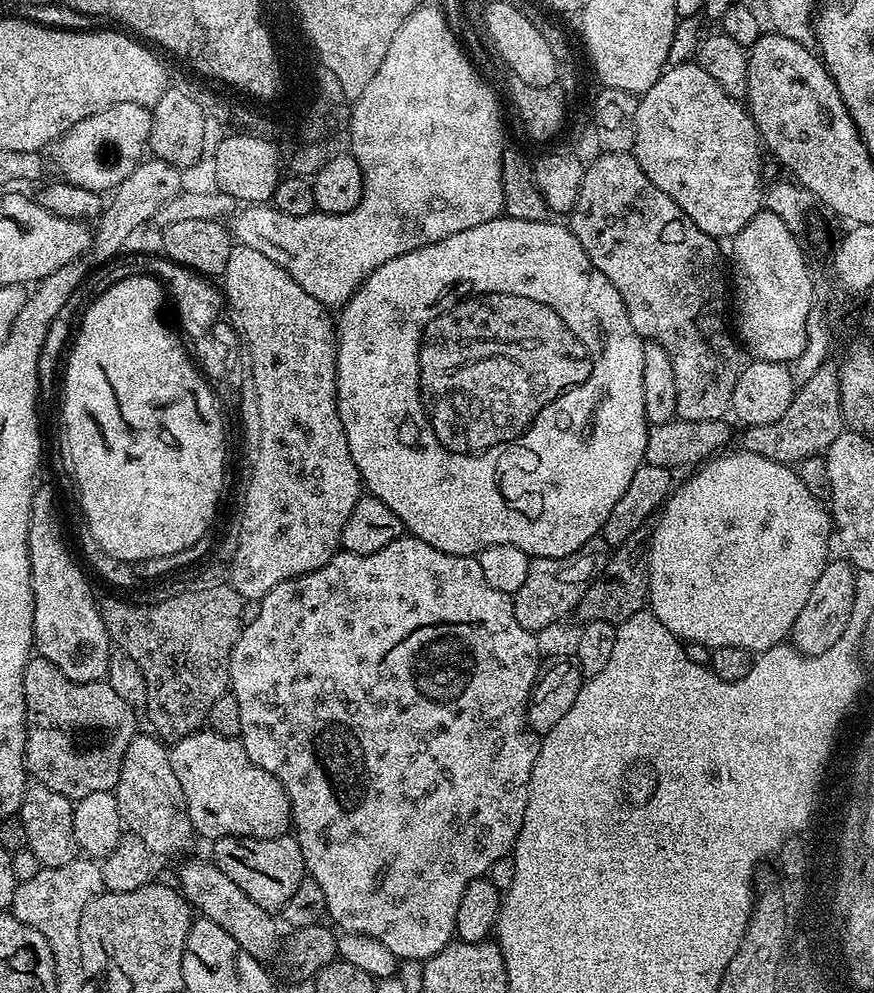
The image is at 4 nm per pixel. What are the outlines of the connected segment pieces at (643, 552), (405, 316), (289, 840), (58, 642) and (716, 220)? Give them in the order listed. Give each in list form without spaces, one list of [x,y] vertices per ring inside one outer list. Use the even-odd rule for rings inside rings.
[[[641,530],[630,534],[626,542],[615,545],[616,552],[607,557],[606,563],[600,569],[599,576],[592,585],[582,594],[578,602],[575,615],[581,616],[581,621],[597,620],[607,624],[619,625],[626,622],[634,614],[645,611],[648,602],[648,545],[650,536],[647,531]]]
[[[501,215],[490,222],[482,222],[482,226],[470,226],[470,230],[462,230],[462,234],[450,234],[450,238],[442,238],[433,244],[422,246],[418,250],[410,250],[406,254],[398,254],[398,258],[390,258],[390,262],[382,262],[374,274],[370,274],[360,283],[356,293],[339,309],[336,324],[336,405],[338,418],[342,422],[342,430],[346,434],[346,442],[350,446],[350,458],[354,458],[354,466],[358,466],[363,487],[371,495],[376,496],[404,523],[405,529],[411,535],[417,536],[422,542],[434,546],[434,550],[442,550],[446,554],[455,556],[476,556],[484,548],[501,544],[502,546],[516,546],[527,554],[529,558],[566,558],[574,554],[586,542],[597,539],[603,533],[606,518],[610,518],[610,510],[618,503],[618,498],[626,494],[626,486],[634,479],[634,474],[644,463],[646,454],[646,438],[650,427],[644,403],[642,402],[642,350],[645,341],[636,333],[630,318],[626,314],[626,306],[622,302],[622,294],[614,290],[614,282],[590,262],[586,250],[582,250],[582,242],[574,238],[571,227],[552,224],[551,219],[538,222],[515,220]]]
[[[295,835],[278,838],[250,838],[249,836],[223,836],[221,840],[211,841],[211,863],[216,865],[230,882],[240,887],[246,898],[258,902],[266,911],[279,913],[290,902],[294,890],[306,878],[306,869],[302,850],[298,846]]]
[[[37,487],[34,494],[28,531],[30,574],[34,590],[34,648],[39,659],[48,660],[74,682],[85,684],[104,680],[114,645],[100,617],[97,597],[92,597],[91,586],[64,541],[64,532],[56,517],[56,496],[44,487]]]
[[[695,62],[673,64],[639,97],[636,105],[636,146],[634,155],[638,166],[706,234],[717,238],[736,236],[762,208],[760,190],[760,152],[762,141],[747,107],[735,100],[702,66]]]

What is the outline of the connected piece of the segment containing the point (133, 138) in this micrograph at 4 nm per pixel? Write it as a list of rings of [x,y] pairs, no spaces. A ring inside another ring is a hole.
[[[118,102],[82,122],[78,122],[60,136],[58,143],[51,149],[52,164],[56,168],[64,168],[63,183],[70,186],[82,186],[82,190],[94,190],[101,194],[111,193],[136,168],[137,164],[145,159],[152,113],[148,107],[138,102]],[[100,144],[113,144],[116,147],[116,157],[113,160],[103,160],[100,157]]]

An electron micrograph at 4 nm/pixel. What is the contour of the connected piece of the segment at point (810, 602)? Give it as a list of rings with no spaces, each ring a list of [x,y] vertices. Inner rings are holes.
[[[829,559],[822,574],[818,574],[818,582],[814,582],[814,590],[810,590],[810,598],[806,598],[806,606],[802,606],[802,614],[794,618],[790,633],[792,647],[805,656],[813,656],[822,654],[822,650],[830,650],[830,646],[834,646],[834,642],[842,638],[854,606],[856,573],[857,569],[853,568],[847,559]]]

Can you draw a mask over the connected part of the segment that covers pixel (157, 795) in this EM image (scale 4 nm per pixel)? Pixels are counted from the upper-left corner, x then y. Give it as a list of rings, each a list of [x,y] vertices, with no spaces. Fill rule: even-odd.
[[[155,735],[132,737],[130,746],[122,758],[122,770],[114,789],[120,820],[131,835],[142,838],[150,846],[153,857],[183,857],[194,841],[190,814],[186,810],[186,798],[182,786],[170,766],[168,748],[160,745]]]

